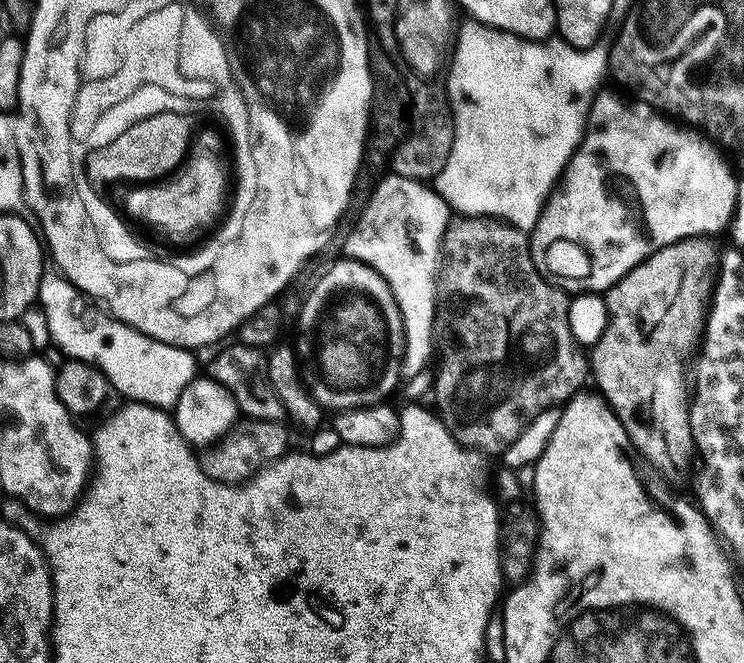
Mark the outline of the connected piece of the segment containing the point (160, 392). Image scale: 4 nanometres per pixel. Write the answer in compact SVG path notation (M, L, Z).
M59 270L44 271L36 299L38 309L40 308L41 314L44 315L44 324L48 327L48 336L56 343L57 350L65 352L63 355L69 360L81 360L102 370L105 378L112 383L113 389L124 395L125 401L172 410L182 390L198 376L196 360L192 357L195 355L189 349L158 342L158 338L150 338L109 316L99 304L90 302L83 292L79 292Z

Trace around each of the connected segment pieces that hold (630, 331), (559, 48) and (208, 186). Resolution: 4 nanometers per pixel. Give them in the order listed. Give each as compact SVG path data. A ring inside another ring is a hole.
M709 235L691 236L684 238L670 246L660 247L654 254L639 263L634 270L630 270L614 286L608 288L603 295L607 308L607 324L597 343L591 345L589 357L589 369L596 380L601 395L608 401L616 417L624 421L624 428L632 437L632 445L636 447L640 455L644 456L650 452L672 452L672 462L680 462L686 454L686 466L678 466L678 474L684 474L693 467L694 445L692 443L692 427L690 426L690 380L684 377L684 363L693 359L698 345L704 334L704 323L707 320L708 305L711 304L712 289L715 287L715 275L719 269L719 247L716 248L713 237Z
M468 18L465 21L461 28L459 25L455 29L454 47L446 68L454 146L450 146L450 158L446 158L446 166L436 175L434 187L453 213L493 216L528 234L584 136L589 106L601 91L604 76L606 80L606 52L600 46L571 48L559 38L527 40L478 20Z
M195 120L194 130L196 132L187 133L188 153L178 156L178 160L168 168L166 178L142 178L134 186L132 184L114 186L110 190L110 196L104 199L112 207L114 214L118 214L120 221L145 242L161 240L164 244L173 244L173 249L184 250L203 241L220 223L222 205L225 200L224 152L226 139L222 120Z

